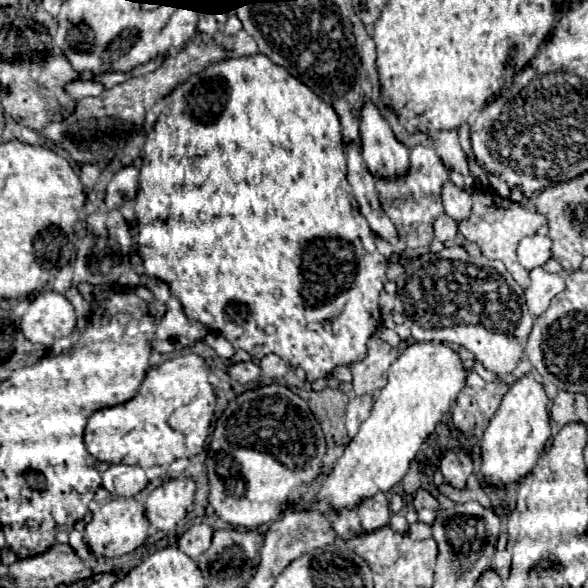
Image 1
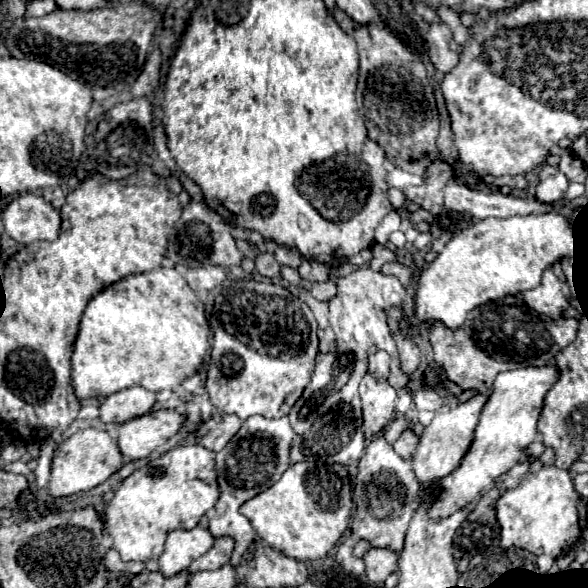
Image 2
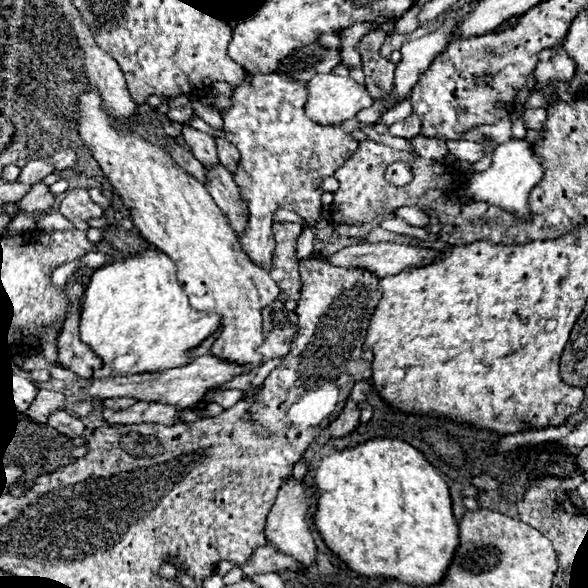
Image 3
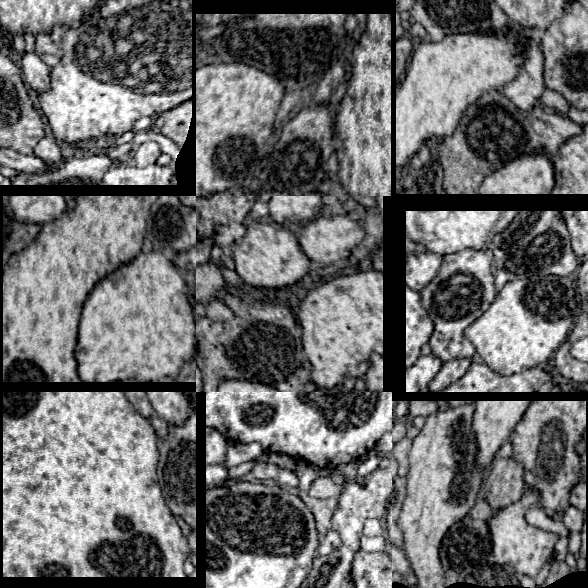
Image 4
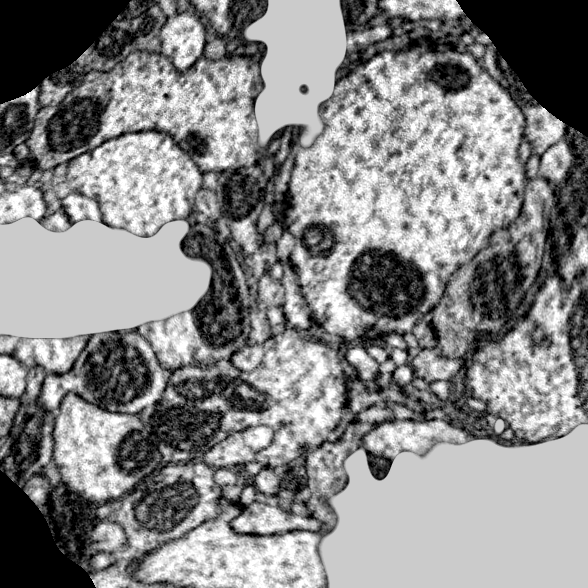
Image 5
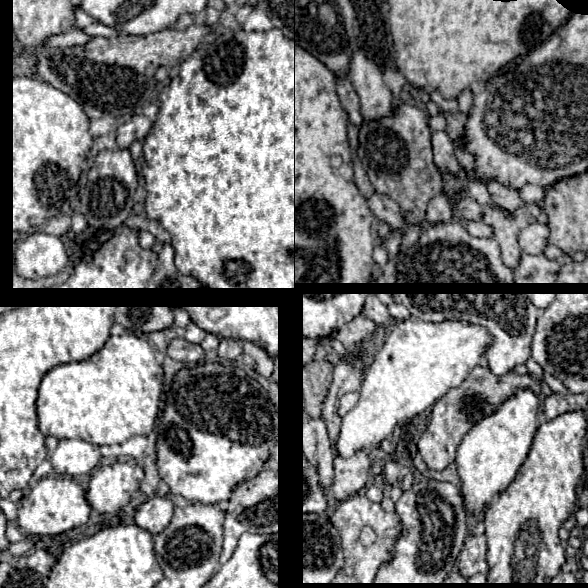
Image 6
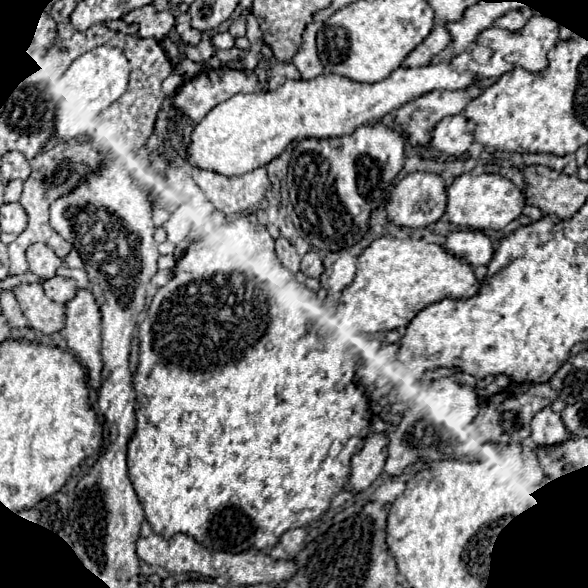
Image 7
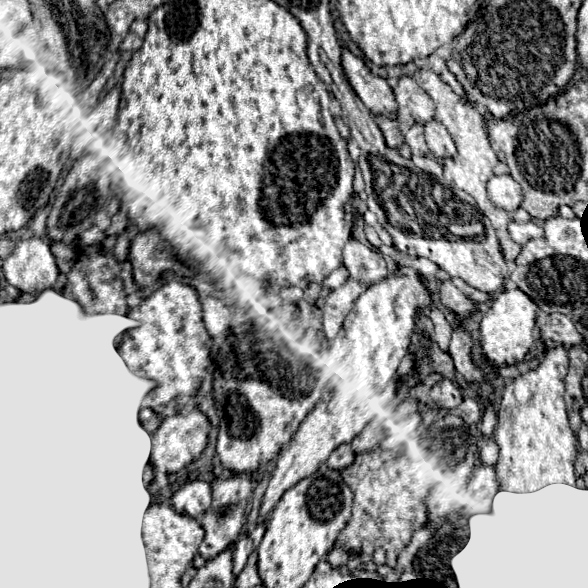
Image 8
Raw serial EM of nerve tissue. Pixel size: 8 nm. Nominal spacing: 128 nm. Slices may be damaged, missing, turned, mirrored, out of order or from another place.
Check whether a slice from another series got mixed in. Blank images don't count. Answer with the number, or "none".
3

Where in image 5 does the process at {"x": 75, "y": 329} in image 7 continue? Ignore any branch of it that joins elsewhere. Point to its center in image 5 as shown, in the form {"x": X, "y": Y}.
{"x": 556, "y": 162}

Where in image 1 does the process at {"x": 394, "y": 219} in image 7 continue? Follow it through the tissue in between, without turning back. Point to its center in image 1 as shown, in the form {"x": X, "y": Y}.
{"x": 168, "y": 506}

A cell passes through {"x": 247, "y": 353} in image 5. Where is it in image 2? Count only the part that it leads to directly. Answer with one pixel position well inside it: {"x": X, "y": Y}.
{"x": 328, "y": 344}

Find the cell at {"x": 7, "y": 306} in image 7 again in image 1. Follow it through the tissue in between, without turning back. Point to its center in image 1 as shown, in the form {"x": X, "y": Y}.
{"x": 499, "y": 226}

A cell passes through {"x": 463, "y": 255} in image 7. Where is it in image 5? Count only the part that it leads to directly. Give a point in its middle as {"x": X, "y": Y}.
{"x": 82, "y": 211}

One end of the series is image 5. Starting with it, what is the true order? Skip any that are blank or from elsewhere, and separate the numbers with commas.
5, 2, 4, 6, 1, 8, 7

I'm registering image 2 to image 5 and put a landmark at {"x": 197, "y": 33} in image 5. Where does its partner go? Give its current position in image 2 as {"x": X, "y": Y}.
{"x": 26, "y": 199}

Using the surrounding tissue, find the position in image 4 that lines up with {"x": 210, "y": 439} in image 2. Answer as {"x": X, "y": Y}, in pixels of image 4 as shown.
{"x": 410, "y": 269}

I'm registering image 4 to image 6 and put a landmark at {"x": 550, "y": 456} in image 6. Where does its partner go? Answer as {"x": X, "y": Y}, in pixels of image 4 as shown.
{"x": 578, "y": 186}

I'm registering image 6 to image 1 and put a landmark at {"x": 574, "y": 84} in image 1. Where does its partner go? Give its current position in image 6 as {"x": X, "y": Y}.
{"x": 587, "y": 71}

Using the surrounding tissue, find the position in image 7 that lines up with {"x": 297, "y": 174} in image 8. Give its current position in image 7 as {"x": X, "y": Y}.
{"x": 205, "y": 331}

